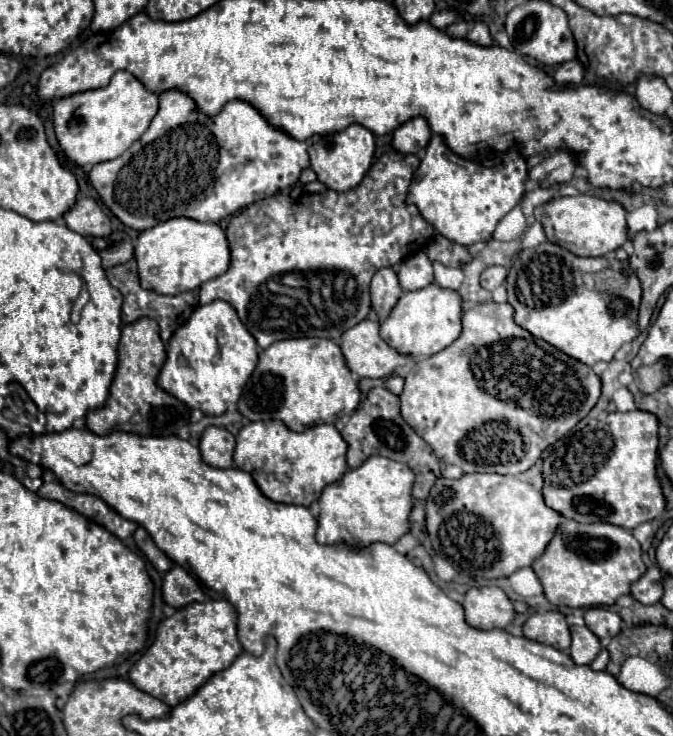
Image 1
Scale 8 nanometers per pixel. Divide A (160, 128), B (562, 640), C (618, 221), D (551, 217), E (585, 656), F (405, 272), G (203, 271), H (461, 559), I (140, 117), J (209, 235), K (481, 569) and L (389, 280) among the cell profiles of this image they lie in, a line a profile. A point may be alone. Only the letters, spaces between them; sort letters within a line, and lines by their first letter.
A
B
C D
E
F
G J
H K
I
L

